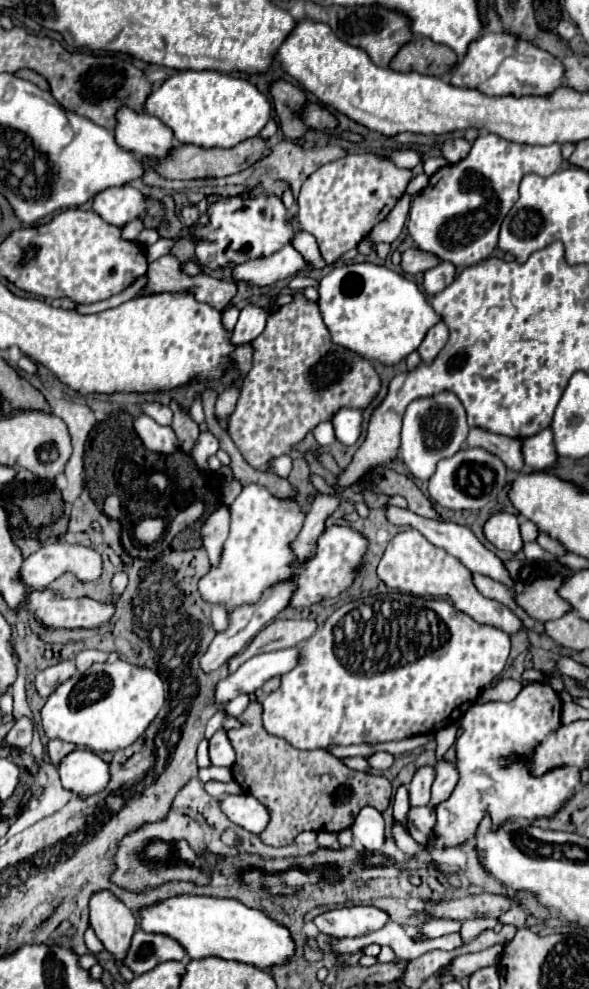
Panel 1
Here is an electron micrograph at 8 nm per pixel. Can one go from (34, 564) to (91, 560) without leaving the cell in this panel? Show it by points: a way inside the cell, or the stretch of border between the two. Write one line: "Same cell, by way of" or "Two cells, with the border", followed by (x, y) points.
Same cell, by way of (64, 560)

